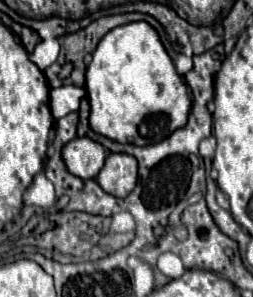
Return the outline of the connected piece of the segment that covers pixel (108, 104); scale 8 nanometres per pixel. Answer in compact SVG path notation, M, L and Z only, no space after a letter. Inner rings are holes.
M144 20L112 28L96 46L86 70L90 128L122 144L148 146L184 128L192 98L158 32Z

